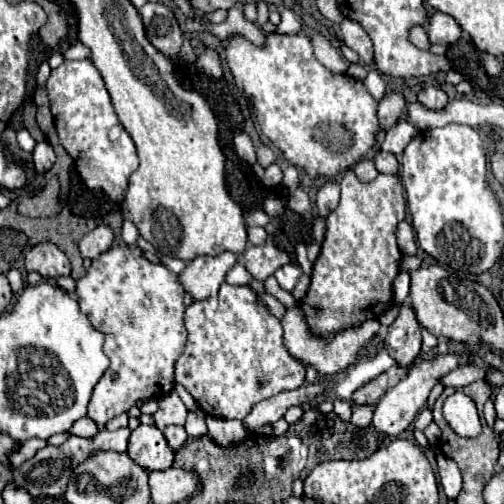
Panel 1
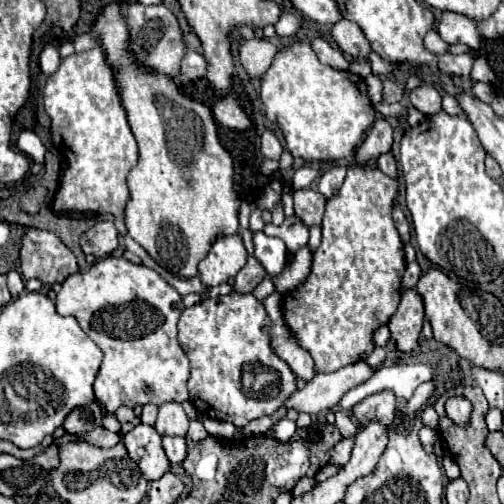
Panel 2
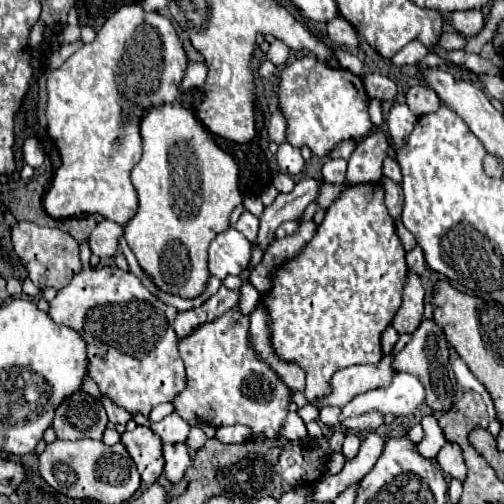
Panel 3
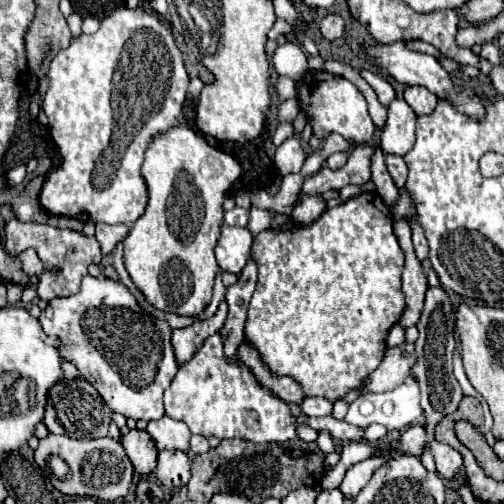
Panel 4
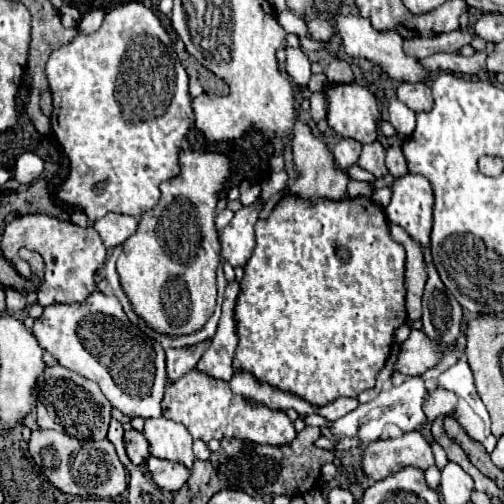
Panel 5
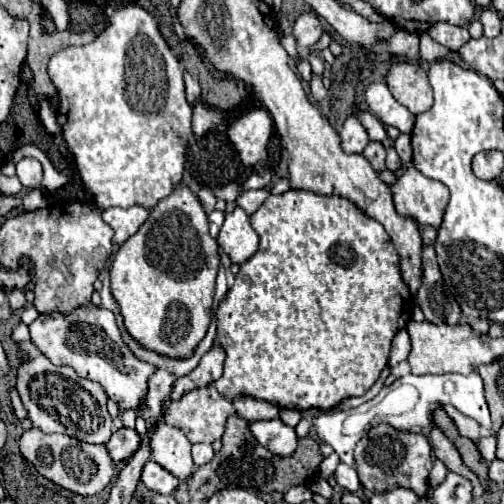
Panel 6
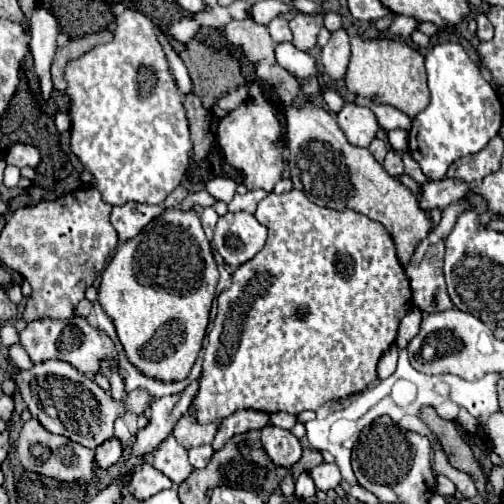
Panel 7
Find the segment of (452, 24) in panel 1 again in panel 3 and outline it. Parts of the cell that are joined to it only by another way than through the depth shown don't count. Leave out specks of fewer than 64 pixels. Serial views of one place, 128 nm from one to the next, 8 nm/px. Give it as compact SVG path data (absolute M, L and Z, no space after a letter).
M464 10L464 12L452 12L452 24L454 28L466 36L472 38L484 28L484 10Z

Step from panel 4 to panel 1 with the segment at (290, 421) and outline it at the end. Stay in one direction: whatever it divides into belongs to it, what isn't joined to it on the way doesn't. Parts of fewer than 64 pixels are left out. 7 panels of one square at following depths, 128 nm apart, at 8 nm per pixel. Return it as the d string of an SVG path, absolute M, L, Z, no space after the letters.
M222 284L216 298L196 300L186 308L184 326L188 330L188 342L176 362L176 382L194 396L198 406L208 416L242 420L260 400L272 398L284 390L294 390L304 384L306 368L284 348L280 320L274 318L268 308L256 298L256 294L246 286Z

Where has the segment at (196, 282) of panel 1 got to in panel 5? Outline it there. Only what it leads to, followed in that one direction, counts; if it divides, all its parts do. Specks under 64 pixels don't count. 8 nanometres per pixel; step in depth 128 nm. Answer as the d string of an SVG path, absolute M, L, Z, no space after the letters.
M240 208L230 224L220 232L222 244L222 258L228 260L234 268L244 266L254 252L254 224L258 220L260 210L254 208Z

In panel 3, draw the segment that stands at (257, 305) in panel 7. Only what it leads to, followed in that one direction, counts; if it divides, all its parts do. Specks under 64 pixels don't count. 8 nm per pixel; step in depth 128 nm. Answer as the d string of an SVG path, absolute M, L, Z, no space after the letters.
M378 184L348 186L346 192L326 210L314 238L294 260L274 268L272 288L260 298L270 316L272 348L284 362L298 364L306 372L308 402L332 392L332 376L354 364L378 364L382 360L380 336L390 326L402 304L402 288L408 274L406 252L396 236L394 218L384 206L384 192Z

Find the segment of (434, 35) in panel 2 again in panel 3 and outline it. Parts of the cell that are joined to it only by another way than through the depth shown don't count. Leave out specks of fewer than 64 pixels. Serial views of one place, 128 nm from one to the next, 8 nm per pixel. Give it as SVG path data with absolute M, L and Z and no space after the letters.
M446 26L444 36L440 38L440 44L442 44L446 50L458 50L458 48L464 48L464 46L466 46L466 38L460 36L452 26Z

